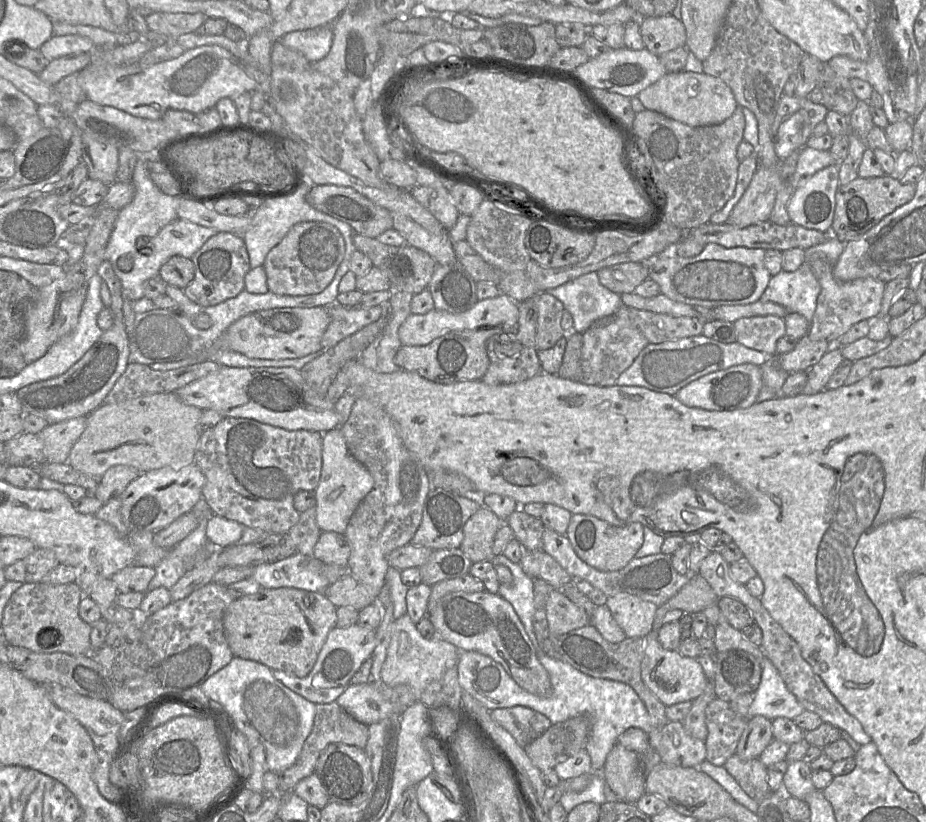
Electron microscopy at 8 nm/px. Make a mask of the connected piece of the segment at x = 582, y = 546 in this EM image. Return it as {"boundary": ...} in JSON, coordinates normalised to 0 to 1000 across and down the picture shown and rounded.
{"boundary":[[[618,625],[611,652],[624,678],[649,695],[665,695],[676,689],[692,667],[695,658],[695,640],[685,635],[666,641],[634,625]]]}

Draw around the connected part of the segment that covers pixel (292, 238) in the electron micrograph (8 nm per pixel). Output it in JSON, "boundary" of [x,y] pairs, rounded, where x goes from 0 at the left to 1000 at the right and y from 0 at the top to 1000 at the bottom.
{"boundary":[[[343,269],[323,270],[287,311],[284,324],[289,352],[297,358],[311,360],[347,356],[360,341],[371,309],[373,293],[363,276]]]}

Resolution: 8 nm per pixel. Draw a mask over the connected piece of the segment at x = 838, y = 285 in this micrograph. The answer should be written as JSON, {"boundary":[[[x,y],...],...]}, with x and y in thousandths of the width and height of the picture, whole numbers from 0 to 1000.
{"boundary":[[[876,313],[875,324],[887,348],[881,378],[873,404],[875,414],[892,414],[897,418],[906,418],[906,412],[920,397],[932,389],[943,389],[951,383],[957,344],[942,337],[916,343],[905,342],[900,335],[901,324],[891,313]]]}

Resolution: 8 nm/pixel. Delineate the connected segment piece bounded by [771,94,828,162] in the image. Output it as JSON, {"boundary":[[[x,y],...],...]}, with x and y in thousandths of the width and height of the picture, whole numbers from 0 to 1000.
{"boundary":[[[843,117],[834,152],[837,186],[843,197],[859,182],[870,178],[880,153],[890,147],[894,133],[871,118]]]}

